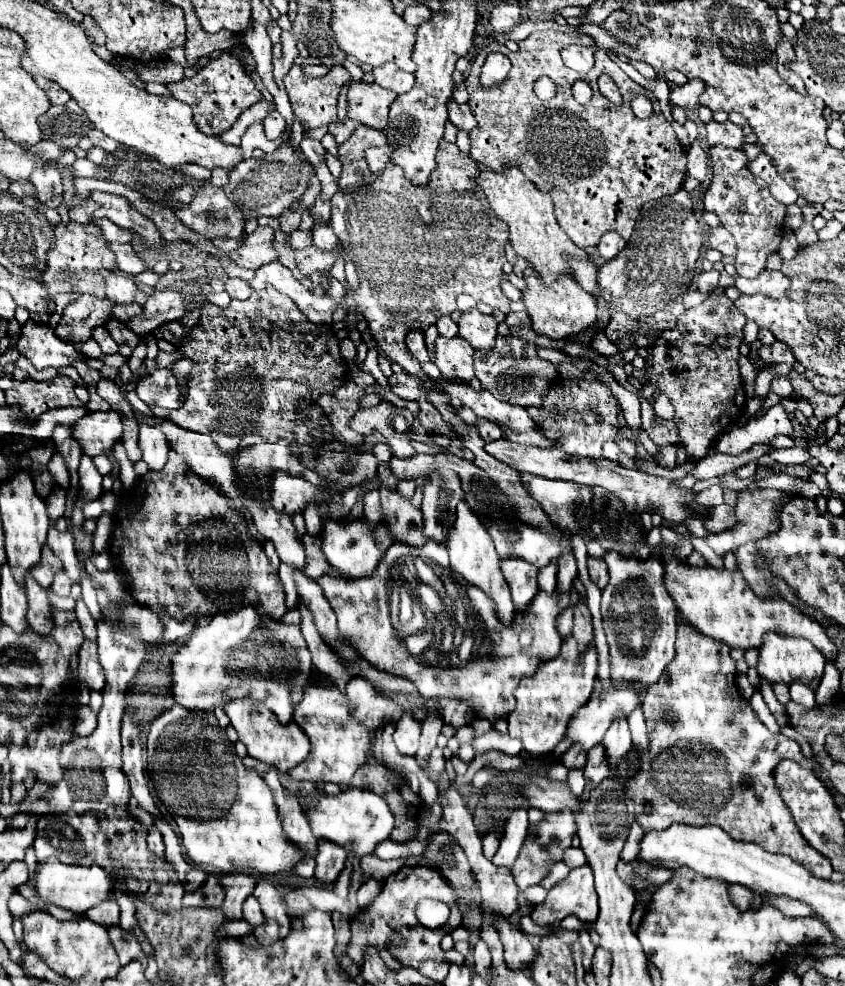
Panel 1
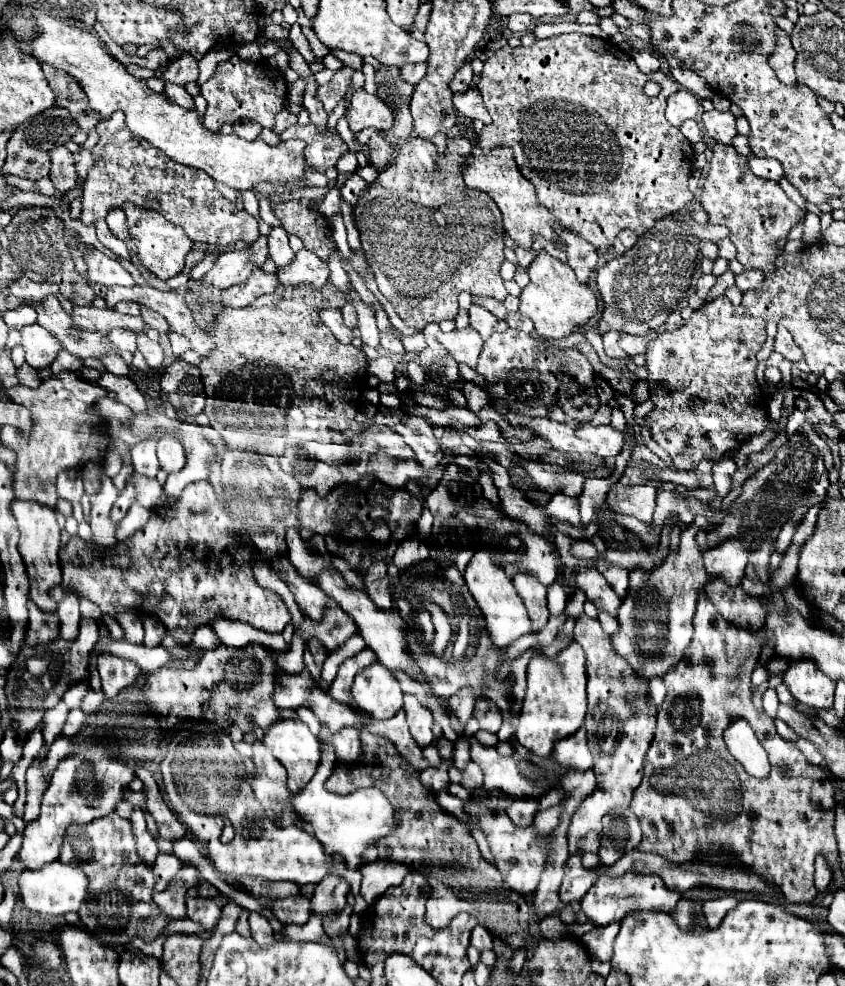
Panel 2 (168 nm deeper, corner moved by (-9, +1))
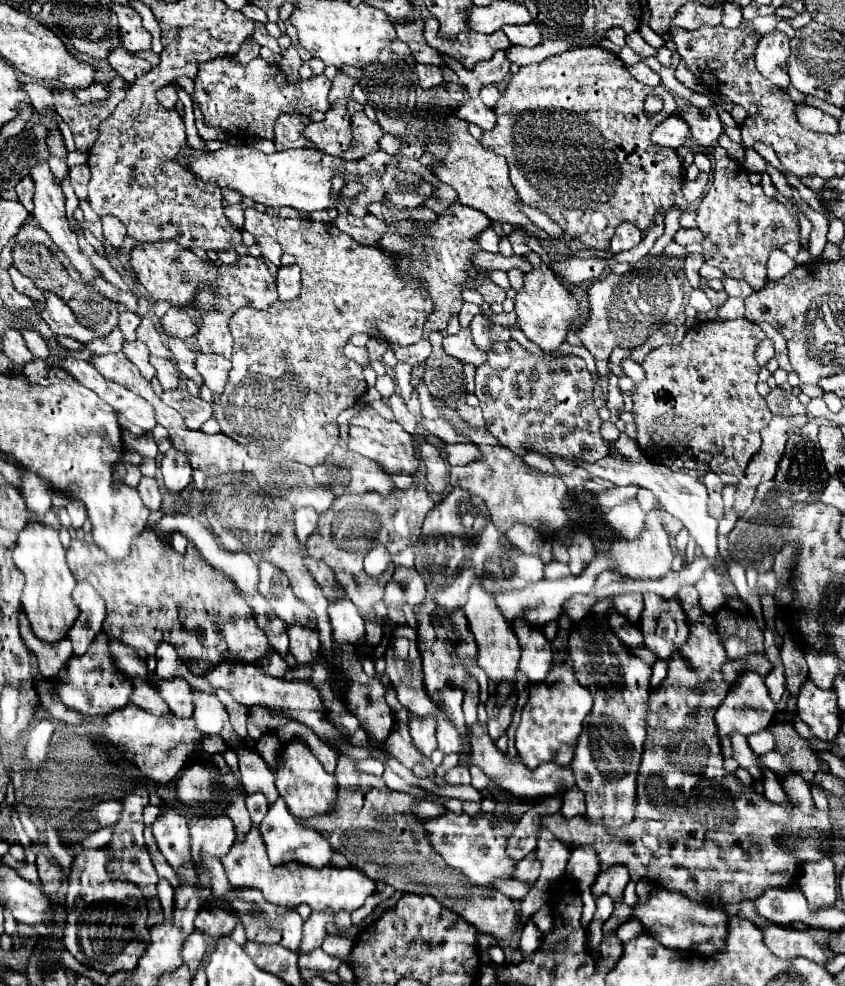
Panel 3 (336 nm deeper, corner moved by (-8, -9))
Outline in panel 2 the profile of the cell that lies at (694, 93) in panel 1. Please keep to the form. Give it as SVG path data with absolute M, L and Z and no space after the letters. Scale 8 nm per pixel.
M682 89L670 95L668 107L666 107L666 119L678 127L682 121L696 117L698 111L700 111L700 99Z

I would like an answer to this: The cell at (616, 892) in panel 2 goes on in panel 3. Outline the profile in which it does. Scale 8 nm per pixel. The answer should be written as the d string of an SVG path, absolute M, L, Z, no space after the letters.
M653 887L645 901L639 901L635 907L635 917L645 925L649 935L669 949L689 951L695 943L711 943L715 951L725 949L725 933L729 915L721 907L709 907L697 901L689 901L683 893L673 893L667 889Z

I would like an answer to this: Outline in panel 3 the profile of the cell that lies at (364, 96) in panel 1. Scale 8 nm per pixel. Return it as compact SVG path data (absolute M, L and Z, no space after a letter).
M363 111L353 115L351 129L353 129L351 147L341 155L345 161L363 159L365 155L379 149L379 139L383 137L383 129L379 127L379 123L371 121Z

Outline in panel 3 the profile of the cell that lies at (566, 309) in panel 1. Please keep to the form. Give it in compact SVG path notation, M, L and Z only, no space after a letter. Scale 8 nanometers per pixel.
M529 251L527 259L531 263L531 271L523 277L523 289L517 291L515 297L515 313L517 313L517 327L525 333L529 341L539 345L543 351L555 351L565 341L565 335L573 327L577 311L577 301L573 295L559 283L555 273L539 259L537 253Z

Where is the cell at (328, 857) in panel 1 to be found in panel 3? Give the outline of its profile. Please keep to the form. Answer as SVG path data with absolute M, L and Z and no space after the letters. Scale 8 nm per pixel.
M313 911L311 917L303 925L303 939L297 949L297 955L311 953L313 949L321 947L323 937L327 935L327 927L333 925L333 911Z

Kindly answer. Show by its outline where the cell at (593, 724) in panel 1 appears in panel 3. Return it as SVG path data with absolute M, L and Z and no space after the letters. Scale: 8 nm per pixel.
M475 723L471 729L471 749L475 751L475 755L471 755L471 763L477 765L493 783L497 783L507 795L511 795L513 799L535 799L535 797L549 797L553 795L561 785L563 787L573 787L575 785L575 777L573 771L569 767L559 767L555 763L545 763L539 765L535 771L527 769L525 763L521 761L513 761L507 753L499 751L495 741L489 737L487 727L481 723Z

